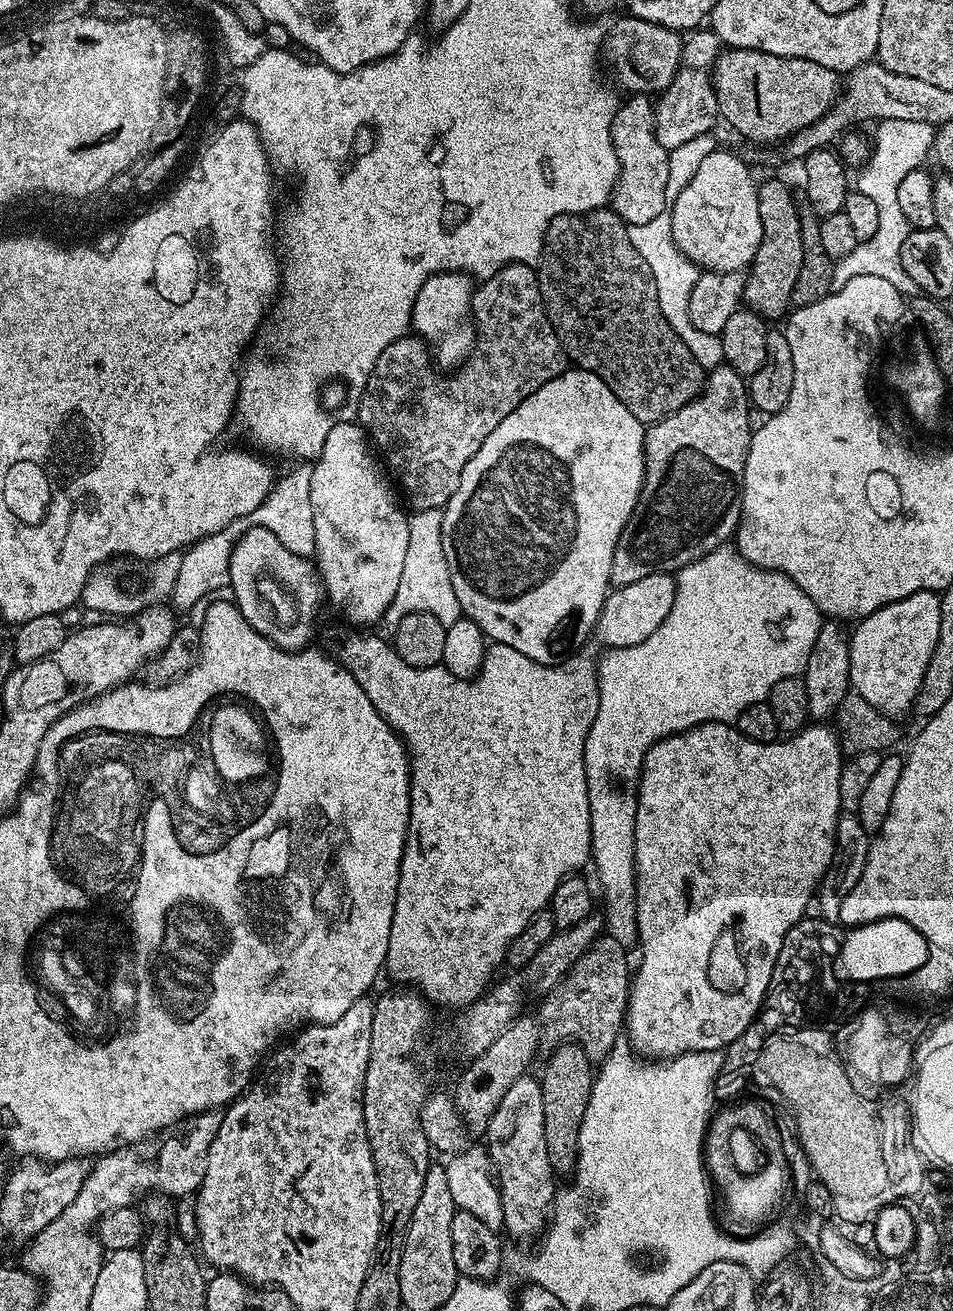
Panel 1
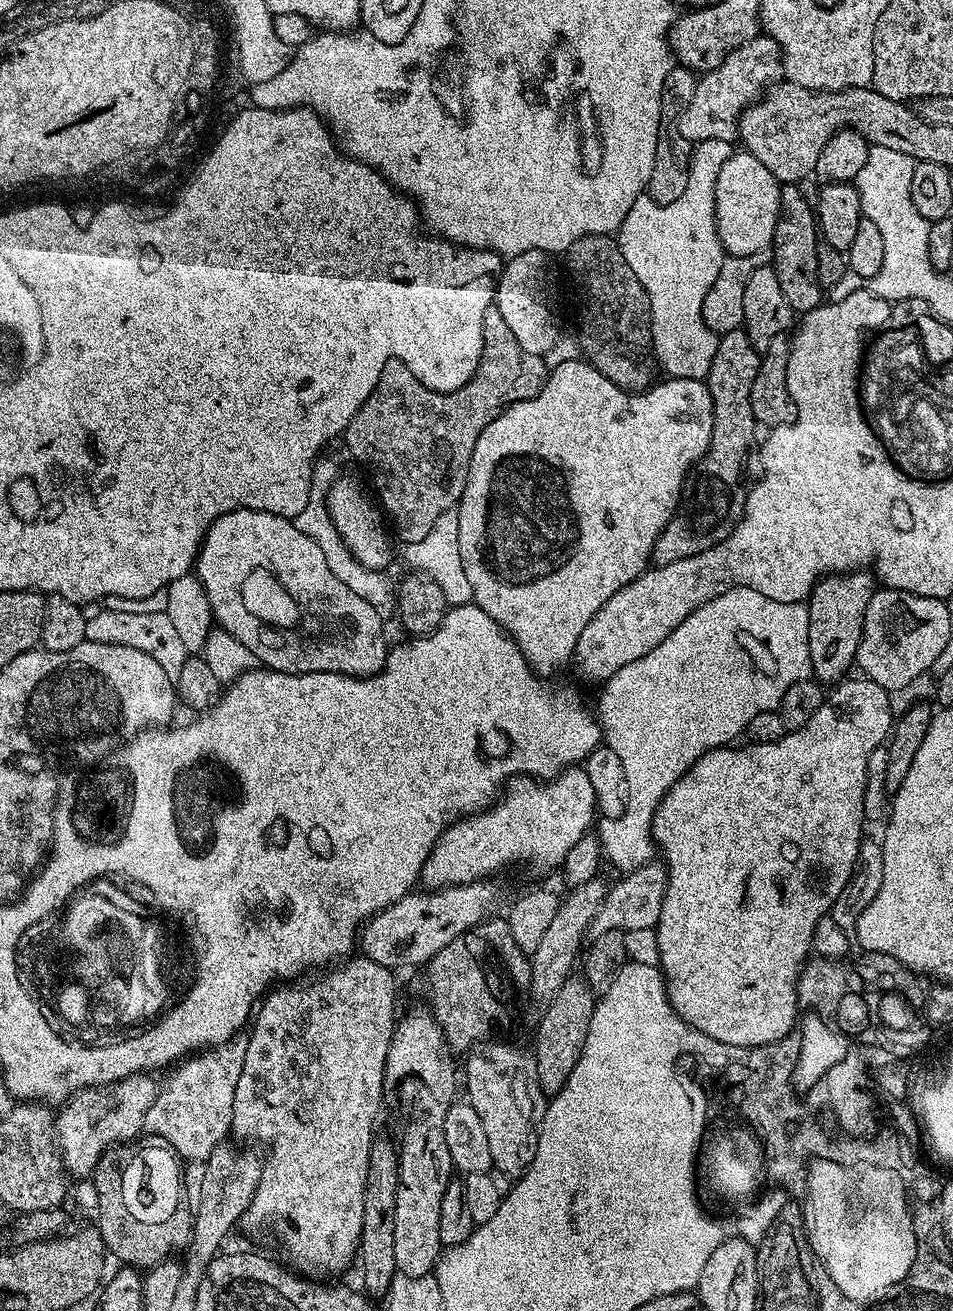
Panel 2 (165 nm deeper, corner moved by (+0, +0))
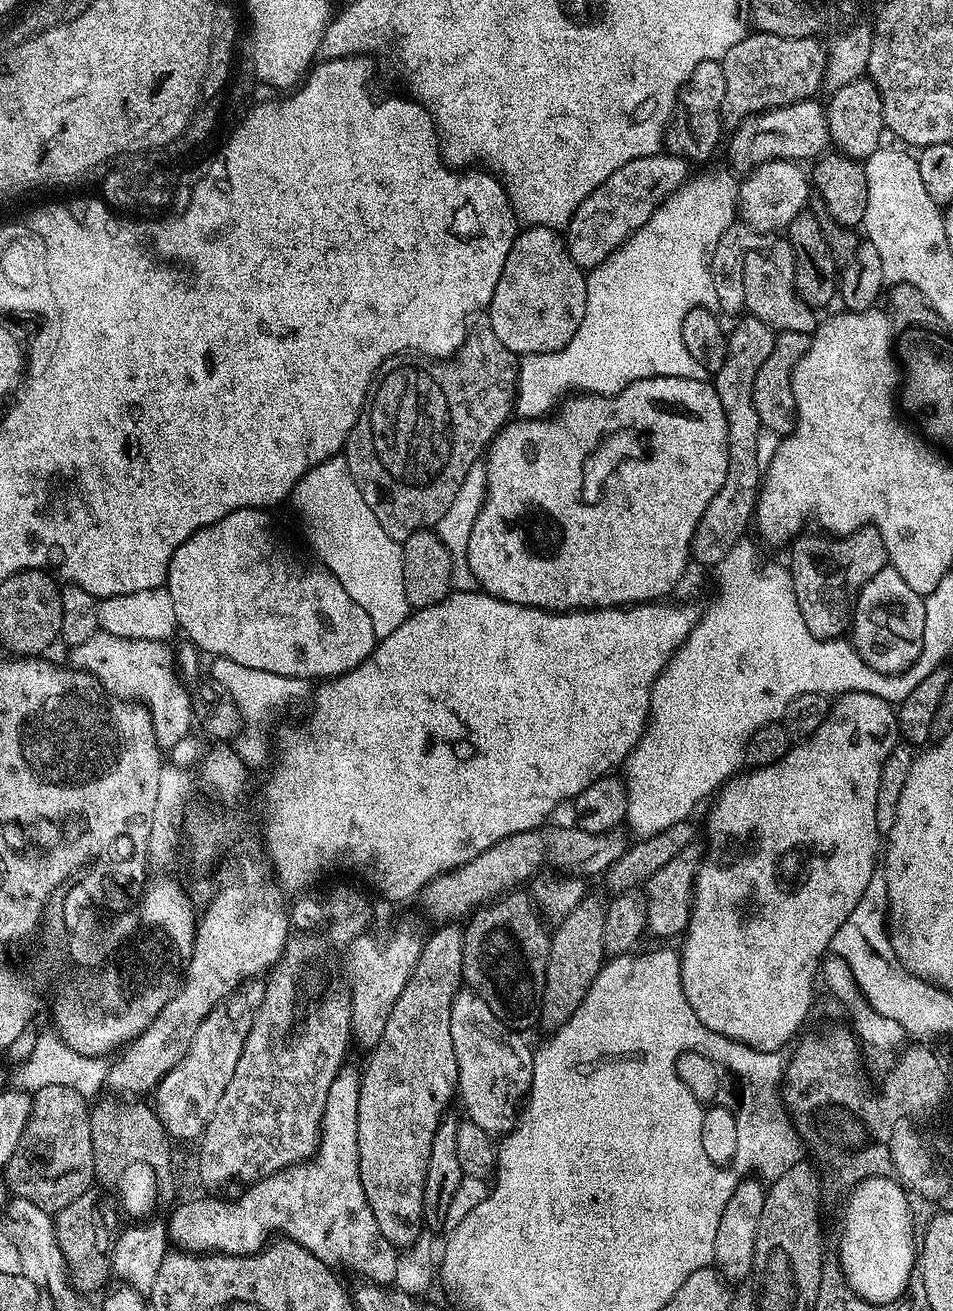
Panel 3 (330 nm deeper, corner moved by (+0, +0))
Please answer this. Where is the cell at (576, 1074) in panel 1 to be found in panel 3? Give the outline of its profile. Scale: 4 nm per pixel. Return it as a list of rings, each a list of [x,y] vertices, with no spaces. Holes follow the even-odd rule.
[[[586,898],[566,919],[555,925],[550,936],[550,960],[546,968],[544,983],[544,1001],[539,1015],[551,1026],[559,1026],[568,1021],[568,1017],[580,1008],[588,995],[588,987],[594,982],[600,969],[606,963],[604,950],[604,910],[605,905],[595,904],[592,898]]]

